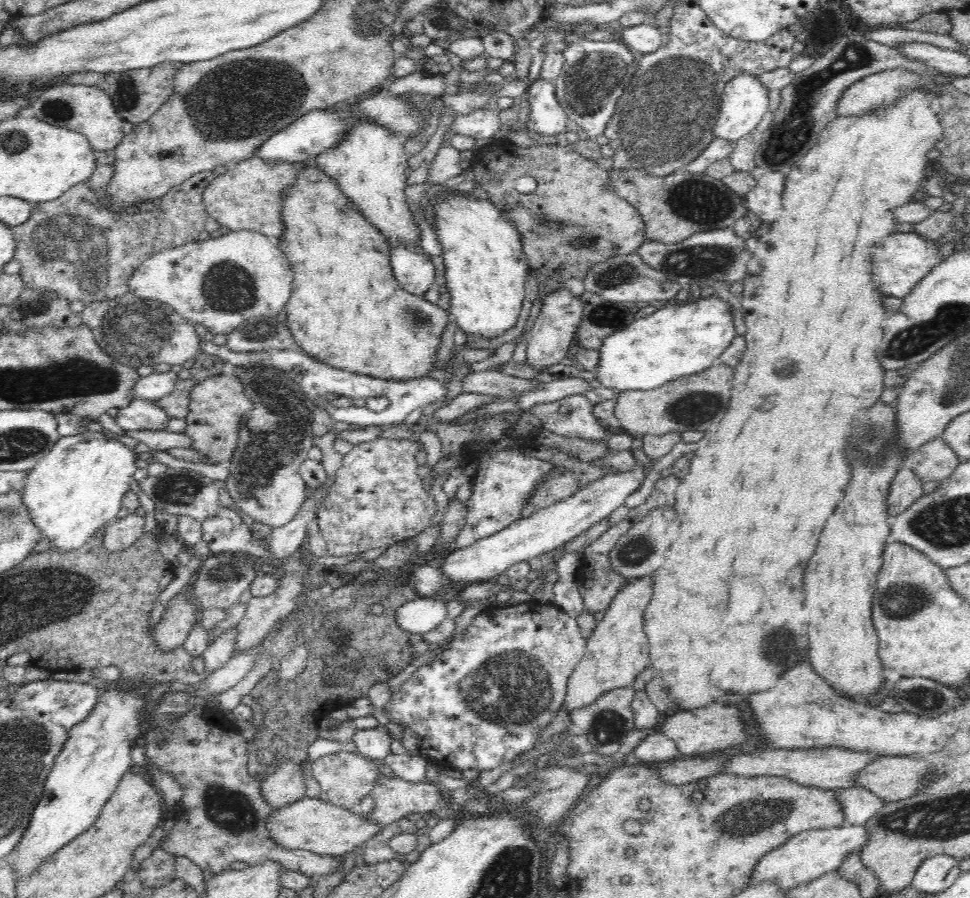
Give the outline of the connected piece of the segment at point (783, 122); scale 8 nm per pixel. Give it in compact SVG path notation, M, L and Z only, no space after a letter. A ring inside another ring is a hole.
M863 33L842 36L838 43L823 56L818 57L810 67L796 73L792 82L781 89L781 103L773 112L773 120L763 132L760 146L754 155L754 162L760 168L788 174L791 166L798 162L818 142L818 135L833 118L839 114L837 104L844 89L861 78L892 70L905 68L916 74L941 76L942 73L918 59L910 59L874 40L866 40Z

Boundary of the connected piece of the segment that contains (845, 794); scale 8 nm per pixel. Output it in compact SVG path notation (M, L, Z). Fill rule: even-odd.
M856 786L835 789L835 798L843 808L843 823L848 825L863 825L886 804L867 788Z

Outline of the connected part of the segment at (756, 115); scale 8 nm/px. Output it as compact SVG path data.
M740 74L727 82L721 98L720 110L712 131L714 136L735 143L757 126L762 116L770 110L768 89L761 84L760 77Z

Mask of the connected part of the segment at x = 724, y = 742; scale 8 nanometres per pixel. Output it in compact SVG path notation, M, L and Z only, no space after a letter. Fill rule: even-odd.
M714 702L699 709L675 711L673 715L664 720L660 730L664 736L671 738L676 743L682 757L695 757L709 755L716 750L746 742L749 736L744 727L737 705Z

